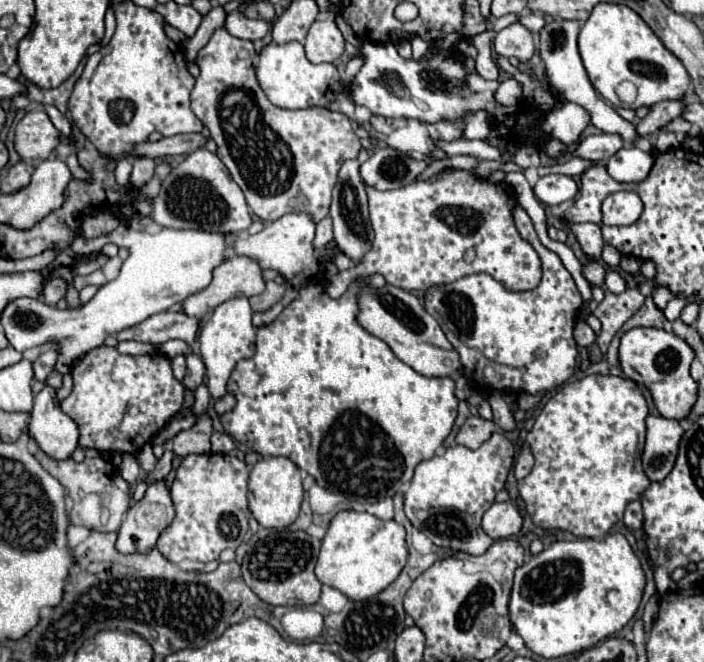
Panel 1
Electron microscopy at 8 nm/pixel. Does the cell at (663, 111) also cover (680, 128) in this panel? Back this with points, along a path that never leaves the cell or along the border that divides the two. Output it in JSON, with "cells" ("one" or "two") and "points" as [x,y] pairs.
{"cells":"two","points":[[664,130],[665,127],[670,122],[672,122],[672,120],[681,117]]}

